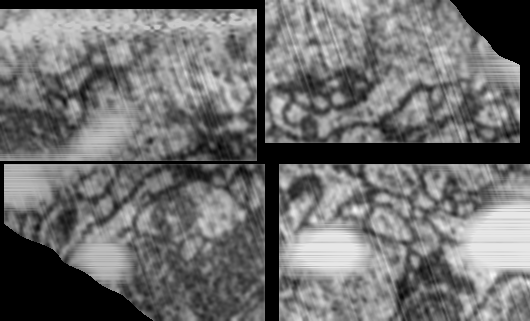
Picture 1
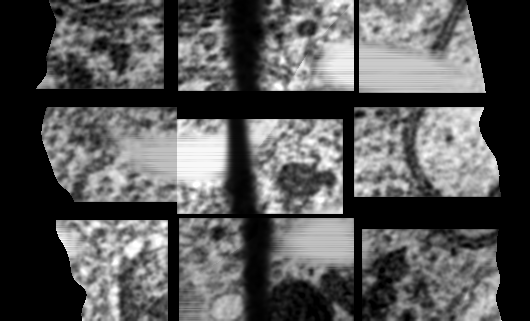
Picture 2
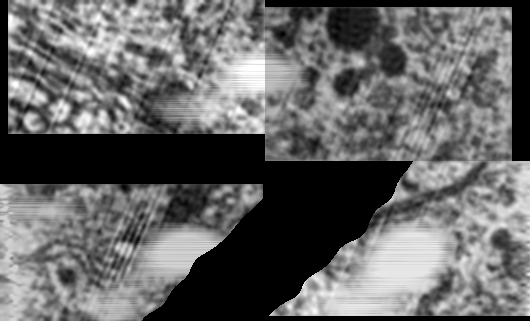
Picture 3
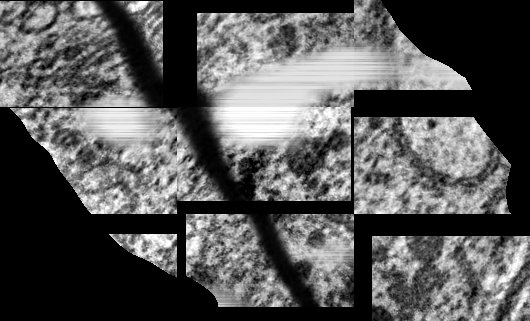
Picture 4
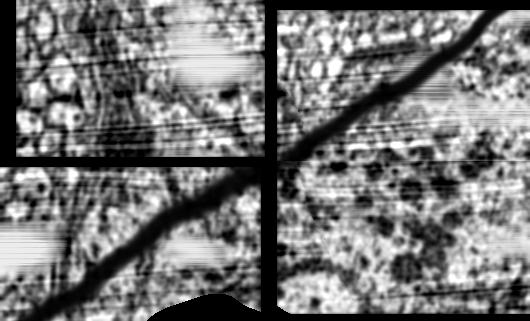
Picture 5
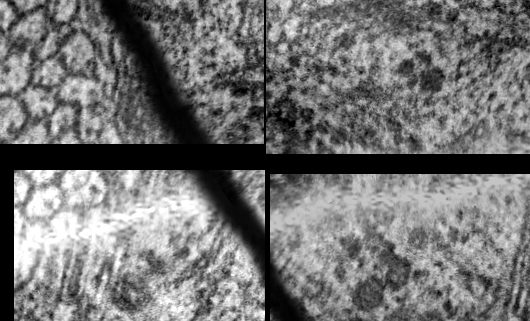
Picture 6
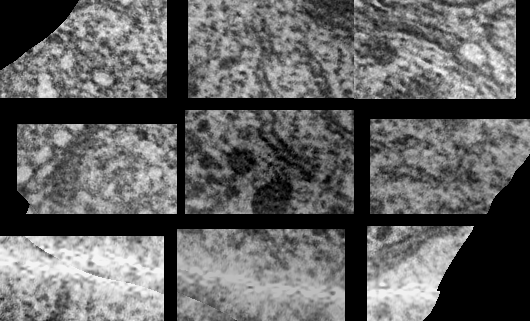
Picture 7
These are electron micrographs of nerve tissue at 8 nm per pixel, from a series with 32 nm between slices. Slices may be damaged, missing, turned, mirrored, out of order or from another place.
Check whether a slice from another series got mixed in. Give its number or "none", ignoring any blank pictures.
1

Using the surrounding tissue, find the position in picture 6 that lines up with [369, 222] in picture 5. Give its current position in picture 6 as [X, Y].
[338, 245]

